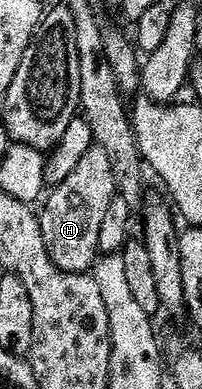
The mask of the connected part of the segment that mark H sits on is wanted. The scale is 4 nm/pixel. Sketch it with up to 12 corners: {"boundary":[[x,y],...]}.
{"boundary":[[93,146],[40,210],[48,256],[93,271],[100,224],[118,194],[112,160]]}

